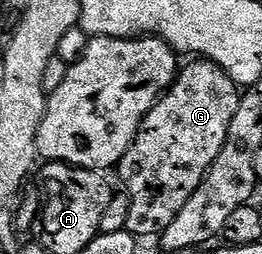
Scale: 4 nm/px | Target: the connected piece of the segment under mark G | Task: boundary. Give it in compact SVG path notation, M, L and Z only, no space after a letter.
M194 58L190 65L183 67L174 77L169 88L148 110L148 114L140 122L140 130L124 158L118 163L116 175L122 179L121 187L130 197L128 222L125 231L131 232L135 238L142 236L161 237L164 229L172 226L176 214L184 210L184 202L196 194L196 186L204 178L206 171L216 162L216 154L224 146L224 138L228 138L228 126L232 126L232 117L236 115L236 106L240 89L228 78L228 74L220 66L210 60Z

